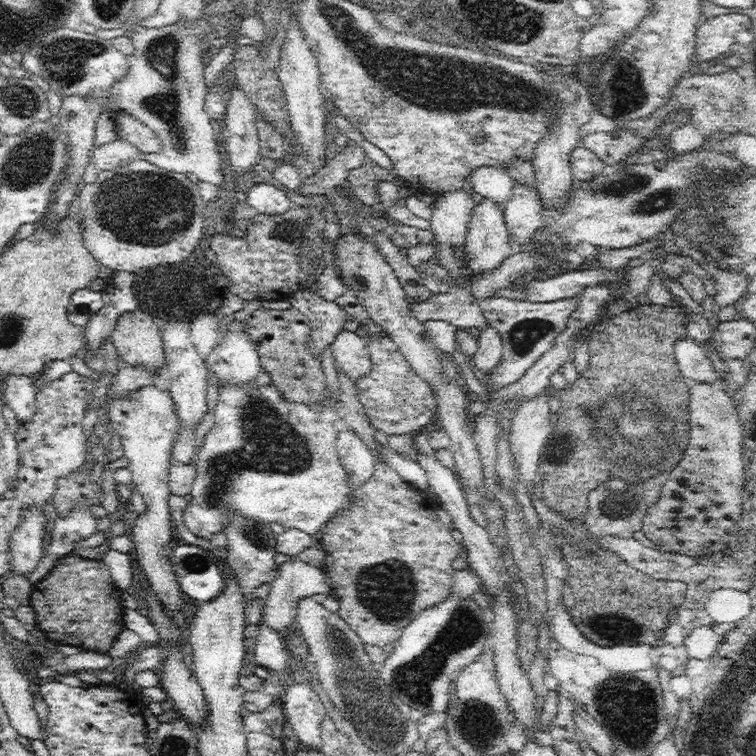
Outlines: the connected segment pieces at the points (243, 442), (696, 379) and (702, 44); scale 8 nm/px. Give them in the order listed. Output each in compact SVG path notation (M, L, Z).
M327 349L323 351L320 362L322 363L323 373L327 378L327 387L330 394L327 394L327 398L329 399L326 399L321 406L308 406L304 403L286 401L276 386L270 383L266 384L266 386L258 386L255 379L252 382L242 384L240 388L239 386L230 386L230 388L224 388L224 390L220 391L222 395L218 398L215 407L215 421L212 428L206 433L198 460L195 463L196 476L190 493L192 498L190 502L187 502L186 508L183 510L184 524L190 532L209 541L212 538L212 534L223 532L229 525L229 518L234 513L240 513L240 515L244 515L244 517L248 517L248 519L254 519L254 521L264 521L270 524L272 522L278 522L278 524L282 524L282 526L286 528L294 527L317 538L321 527L334 515L338 514L342 508L348 508L353 490L350 488L350 485L348 485L346 469L342 468L342 463L340 463L340 458L337 454L336 440L338 432L336 432L336 428L334 428L334 422L336 422L341 415L338 404L338 395L341 392L338 380L338 369L336 368L335 361L336 359L334 359L332 350Z
M687 337L674 344L674 353L679 370L688 384L718 383L712 361L706 357L701 344Z
M742 13L709 17L697 27L695 60L703 63L720 61L721 54L730 51L730 46L736 42L736 32L750 26L751 18Z

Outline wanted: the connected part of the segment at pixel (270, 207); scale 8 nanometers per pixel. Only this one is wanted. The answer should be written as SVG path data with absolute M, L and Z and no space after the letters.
M257 183L247 190L247 203L253 206L258 213L282 214L290 210L294 203L276 185Z

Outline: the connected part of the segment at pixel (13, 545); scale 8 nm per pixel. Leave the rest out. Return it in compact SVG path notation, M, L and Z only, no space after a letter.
M28 507L12 533L9 542L12 571L16 575L30 575L36 570L43 556L44 528L46 528L46 513L43 508Z

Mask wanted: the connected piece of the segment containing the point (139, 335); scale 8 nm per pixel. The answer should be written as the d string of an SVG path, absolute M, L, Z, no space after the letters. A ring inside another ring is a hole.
M139 308L134 312L122 314L109 341L114 344L118 355L124 363L132 368L146 368L151 374L163 372L165 374L165 352L163 350L163 341L161 332L152 321L152 316Z

